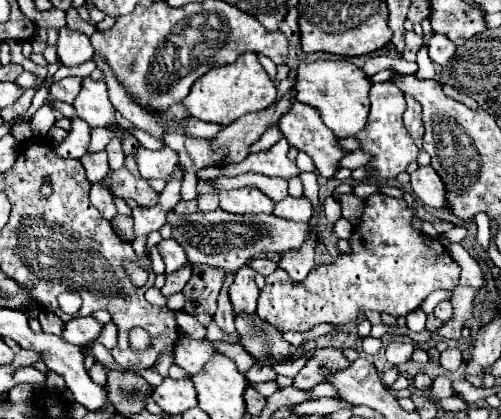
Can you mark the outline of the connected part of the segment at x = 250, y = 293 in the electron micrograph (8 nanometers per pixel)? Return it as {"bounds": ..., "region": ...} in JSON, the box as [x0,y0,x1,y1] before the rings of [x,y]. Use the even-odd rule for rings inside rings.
{"bounds":[229,267,259,315],"region":[[[243,267],[235,273],[235,283],[229,289],[229,297],[233,303],[235,315],[255,315],[257,309],[257,297],[259,289],[253,281],[257,273],[251,273],[251,269]]]}

